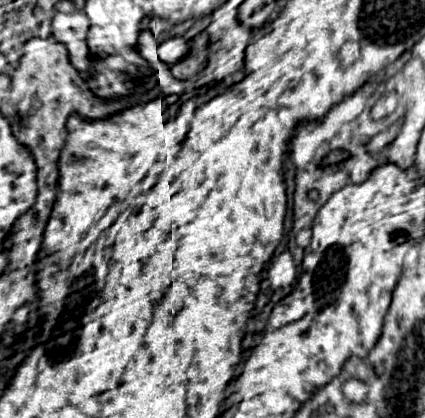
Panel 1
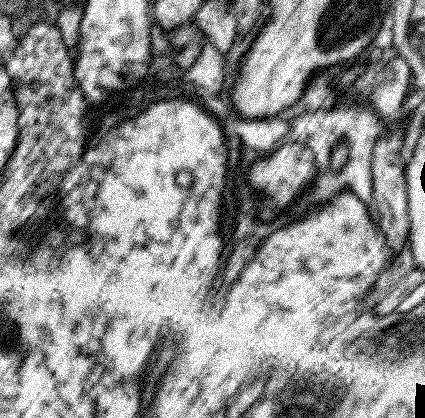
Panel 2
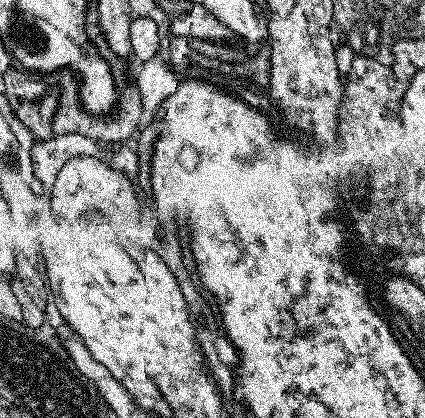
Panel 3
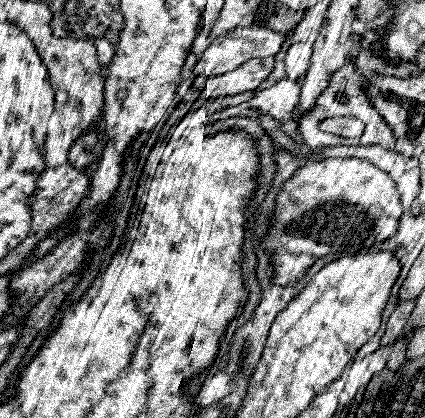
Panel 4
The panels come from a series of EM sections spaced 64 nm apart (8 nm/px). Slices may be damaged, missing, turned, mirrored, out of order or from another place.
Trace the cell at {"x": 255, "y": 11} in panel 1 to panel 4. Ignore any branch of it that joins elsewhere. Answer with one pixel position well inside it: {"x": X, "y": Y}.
{"x": 297, "y": 59}

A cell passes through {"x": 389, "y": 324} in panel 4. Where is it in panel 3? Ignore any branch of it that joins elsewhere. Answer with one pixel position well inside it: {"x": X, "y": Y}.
{"x": 36, "y": 290}

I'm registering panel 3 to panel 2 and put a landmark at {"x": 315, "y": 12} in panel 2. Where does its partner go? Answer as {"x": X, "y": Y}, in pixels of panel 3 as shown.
{"x": 55, "y": 27}

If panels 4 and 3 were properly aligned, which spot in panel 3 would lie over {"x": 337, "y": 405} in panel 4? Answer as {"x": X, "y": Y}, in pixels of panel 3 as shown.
{"x": 95, "y": 383}

